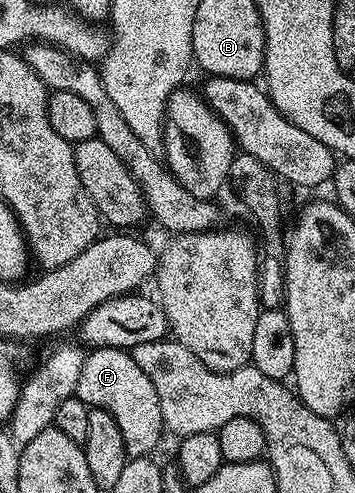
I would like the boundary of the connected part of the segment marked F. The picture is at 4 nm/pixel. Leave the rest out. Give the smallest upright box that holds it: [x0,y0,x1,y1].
[76,348,164,458]

